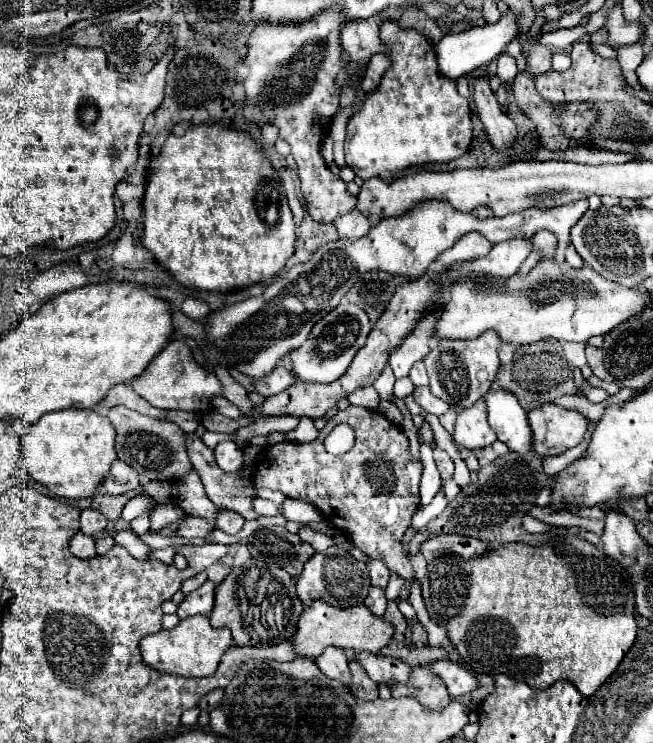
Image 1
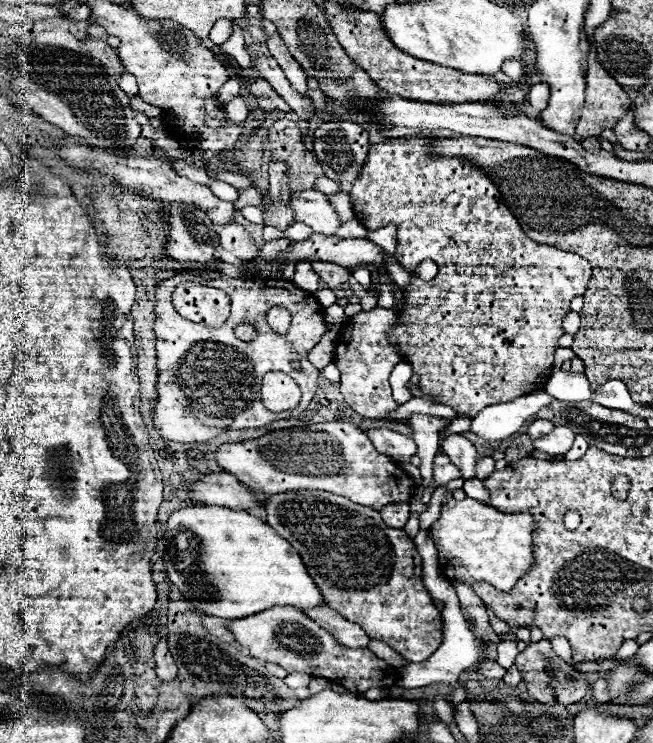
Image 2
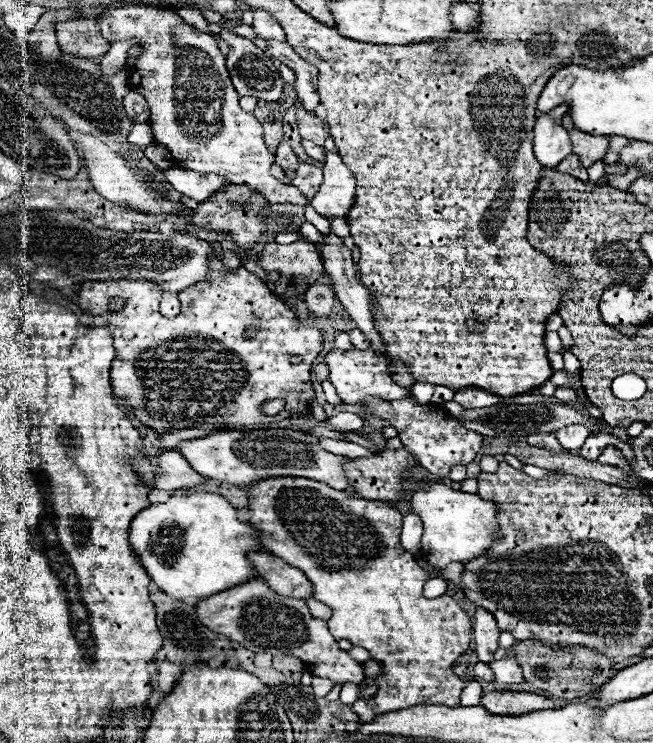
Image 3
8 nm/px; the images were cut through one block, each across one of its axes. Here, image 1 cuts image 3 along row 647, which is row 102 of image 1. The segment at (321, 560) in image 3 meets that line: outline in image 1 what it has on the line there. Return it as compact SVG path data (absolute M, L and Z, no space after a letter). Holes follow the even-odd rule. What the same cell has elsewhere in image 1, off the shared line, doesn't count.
M386 18L380 40L392 62L376 90L366 92L346 126L346 166L368 180L426 162L450 162L468 152L472 142L472 110L458 94L456 82L438 72L434 44L414 28L402 28L398 18Z

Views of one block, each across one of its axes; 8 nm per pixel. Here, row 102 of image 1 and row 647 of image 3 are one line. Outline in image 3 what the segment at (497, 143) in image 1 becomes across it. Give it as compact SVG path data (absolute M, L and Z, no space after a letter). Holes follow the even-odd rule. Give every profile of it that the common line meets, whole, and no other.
M476 608L474 614L474 650L478 654L480 662L494 662L494 652L498 650L498 636L500 628L496 626L496 620L492 614L488 614L484 608Z

